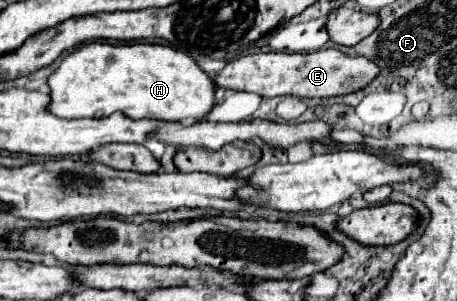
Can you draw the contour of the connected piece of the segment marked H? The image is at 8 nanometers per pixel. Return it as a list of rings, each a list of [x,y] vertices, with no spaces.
[[[107,42],[81,44],[51,74],[49,88],[51,88],[49,112],[69,120],[107,118],[115,110],[121,110],[125,116],[133,120],[153,118],[179,122],[190,118],[199,121],[207,118],[207,114],[215,106],[215,82],[211,80],[211,76],[205,74],[189,54],[163,44],[125,44],[125,46],[113,46]]]

